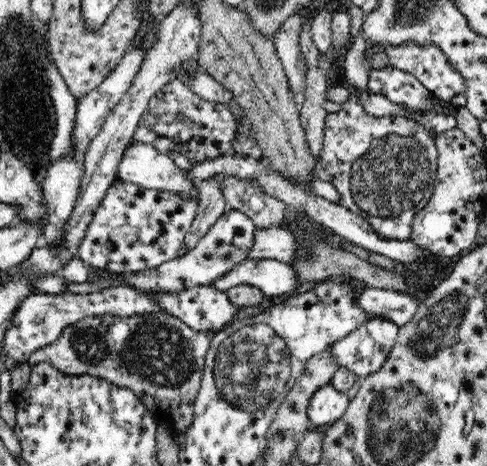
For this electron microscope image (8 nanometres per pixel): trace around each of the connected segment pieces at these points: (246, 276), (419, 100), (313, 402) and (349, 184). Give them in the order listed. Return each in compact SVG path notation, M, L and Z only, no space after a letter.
M247 258L244 262L232 266L232 270L216 279L213 285L218 290L226 293L230 288L234 288L240 284L248 284L261 290L265 296L274 297L286 294L286 292L300 287L300 284L297 284L297 280L295 280L295 274L296 271L284 262L279 262L274 259Z
M392 65L389 68L368 71L367 89L371 93L385 96L392 102L408 105L408 109L432 109L433 94L413 74L398 70Z
M331 382L316 389L308 401L308 420L319 429L336 422L347 409L350 400L347 393L340 392Z
M347 83L348 98L336 112L327 114L324 126L324 146L320 160L315 162L313 172L320 179L334 185L339 194L339 203L360 215L382 239L409 240L412 222L432 198L436 184L438 153L432 133L401 116L372 116L362 104L360 88Z

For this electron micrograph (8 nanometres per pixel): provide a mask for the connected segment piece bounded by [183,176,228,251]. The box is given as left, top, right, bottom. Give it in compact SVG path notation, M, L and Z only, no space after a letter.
M214 176L208 180L193 182L199 192L200 206L198 206L196 218L183 242L187 251L192 250L200 242L200 239L228 208L225 198L222 196L221 188L219 188L219 180L224 177L226 176Z

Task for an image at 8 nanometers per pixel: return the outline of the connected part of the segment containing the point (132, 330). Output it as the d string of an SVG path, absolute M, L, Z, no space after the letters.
M165 311L132 316L92 315L64 327L55 341L36 350L27 362L30 365L51 362L62 373L96 375L118 386L129 388L155 417L158 425L164 425L175 436L180 436L186 434L193 421L193 402L203 379L210 341L205 331L194 330Z

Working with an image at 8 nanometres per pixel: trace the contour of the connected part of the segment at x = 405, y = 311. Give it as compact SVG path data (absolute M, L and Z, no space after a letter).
M368 286L360 294L358 305L372 316L390 319L402 326L416 314L420 304L418 300L419 295L412 293Z

